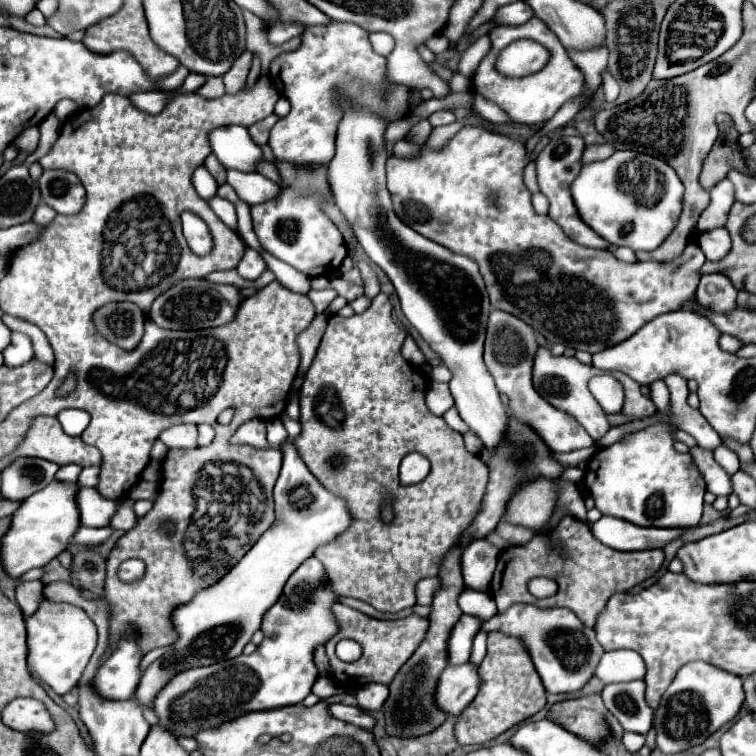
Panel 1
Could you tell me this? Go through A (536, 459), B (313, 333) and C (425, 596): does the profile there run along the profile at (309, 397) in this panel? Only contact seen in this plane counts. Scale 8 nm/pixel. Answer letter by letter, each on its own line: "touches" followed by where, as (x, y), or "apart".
A: touches (481, 500)
B: touches (318, 345)
C: touches (416, 585)

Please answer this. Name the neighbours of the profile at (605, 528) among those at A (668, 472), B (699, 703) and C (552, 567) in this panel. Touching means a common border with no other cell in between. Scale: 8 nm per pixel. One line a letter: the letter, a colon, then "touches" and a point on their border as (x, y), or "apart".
A: touches (640, 525)
B: apart
C: touches (615, 548)

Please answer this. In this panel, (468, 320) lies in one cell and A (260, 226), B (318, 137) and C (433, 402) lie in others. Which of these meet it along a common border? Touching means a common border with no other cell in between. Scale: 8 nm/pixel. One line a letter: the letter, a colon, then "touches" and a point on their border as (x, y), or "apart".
A: touches (329, 184)
B: touches (340, 116)
C: touches (451, 393)

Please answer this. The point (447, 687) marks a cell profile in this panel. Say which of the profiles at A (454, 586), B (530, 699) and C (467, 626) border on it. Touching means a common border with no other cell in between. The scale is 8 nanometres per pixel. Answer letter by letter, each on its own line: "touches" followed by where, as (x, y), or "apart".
A: touches (435, 692)
B: touches (476, 693)
C: touches (458, 664)

